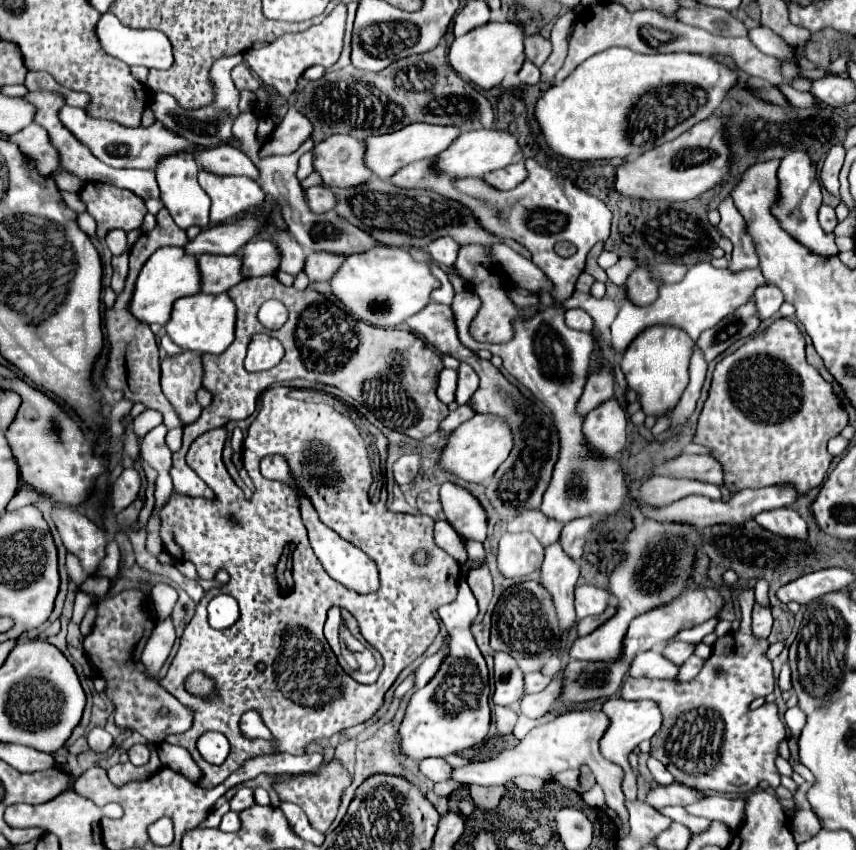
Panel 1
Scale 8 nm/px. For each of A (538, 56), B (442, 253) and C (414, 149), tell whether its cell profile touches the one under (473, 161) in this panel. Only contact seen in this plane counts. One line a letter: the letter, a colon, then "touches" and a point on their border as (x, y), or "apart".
A: apart
B: apart
C: touches (451, 144)

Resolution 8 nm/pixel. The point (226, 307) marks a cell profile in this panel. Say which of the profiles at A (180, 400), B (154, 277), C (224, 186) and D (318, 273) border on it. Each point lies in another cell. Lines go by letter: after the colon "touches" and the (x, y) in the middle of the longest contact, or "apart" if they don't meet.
A: touches (192, 350)
B: touches (177, 299)
C: apart
D: apart

